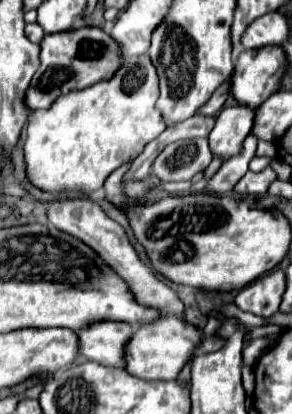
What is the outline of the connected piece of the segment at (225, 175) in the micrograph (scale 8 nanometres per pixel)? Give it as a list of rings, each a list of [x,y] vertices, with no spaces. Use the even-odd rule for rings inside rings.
[[[252,133],[244,139],[244,153],[240,157],[232,157],[232,161],[224,161],[220,171],[210,179],[208,191],[210,193],[228,193],[234,189],[234,185],[246,175],[248,163],[256,155],[256,143],[258,139],[252,137]]]

